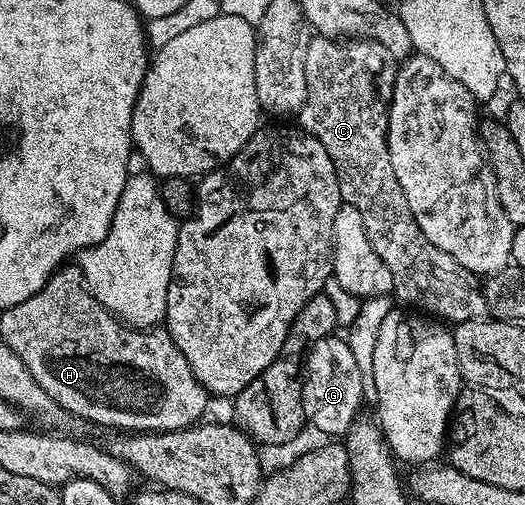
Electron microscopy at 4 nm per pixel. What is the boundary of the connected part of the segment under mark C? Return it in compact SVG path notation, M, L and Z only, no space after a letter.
M312 36L305 56L305 87L308 88L308 93L305 95L304 106L297 114L298 124L303 132L312 133L321 147L329 151L329 159L333 159L344 202L361 211L361 223L369 235L369 243L373 251L381 255L381 263L389 267L389 275L393 275L394 296L399 296L404 301L404 306L422 311L443 323L478 321L486 318L489 313L480 278L461 267L461 263L453 261L449 255L445 255L441 247L425 239L421 227L417 227L417 219L413 219L409 211L407 200L401 191L401 183L397 183L397 175L393 175L393 163L389 159L387 146L388 102L384 98L382 101L375 90L375 80L386 61L389 61L389 54L376 41Z

